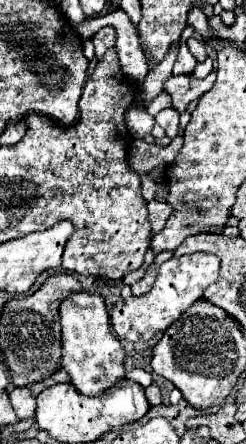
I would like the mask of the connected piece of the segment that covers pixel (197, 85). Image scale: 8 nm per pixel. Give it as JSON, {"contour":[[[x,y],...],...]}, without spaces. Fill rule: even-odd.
{"contour":[[[212,71],[206,79],[196,79],[192,75],[172,75],[164,83],[164,91],[172,99],[172,109],[184,113],[188,103],[192,99],[202,97],[214,85],[214,81],[216,81],[216,71]]]}

